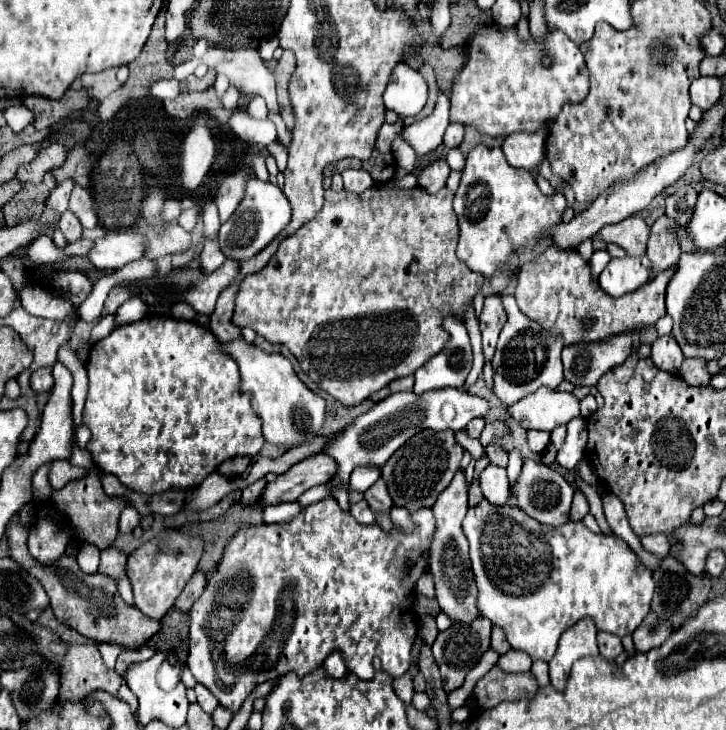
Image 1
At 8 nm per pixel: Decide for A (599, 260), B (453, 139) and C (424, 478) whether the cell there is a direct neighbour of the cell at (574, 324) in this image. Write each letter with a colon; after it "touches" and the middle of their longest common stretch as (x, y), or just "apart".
A: touches (590, 273)
B: apart
C: apart

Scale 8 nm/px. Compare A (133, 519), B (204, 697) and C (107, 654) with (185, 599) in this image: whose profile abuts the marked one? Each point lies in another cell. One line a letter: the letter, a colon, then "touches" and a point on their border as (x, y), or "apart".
A: apart
B: apart
C: apart

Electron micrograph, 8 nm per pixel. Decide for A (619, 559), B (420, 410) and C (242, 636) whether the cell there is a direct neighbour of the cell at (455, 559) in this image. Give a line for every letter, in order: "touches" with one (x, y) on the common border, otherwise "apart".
A: touches (470, 562)
B: apart
C: touches (432, 537)

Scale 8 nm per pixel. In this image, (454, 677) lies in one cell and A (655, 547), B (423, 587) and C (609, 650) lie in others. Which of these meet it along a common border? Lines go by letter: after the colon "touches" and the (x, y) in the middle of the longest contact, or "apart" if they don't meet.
A: apart
B: apart
C: apart

